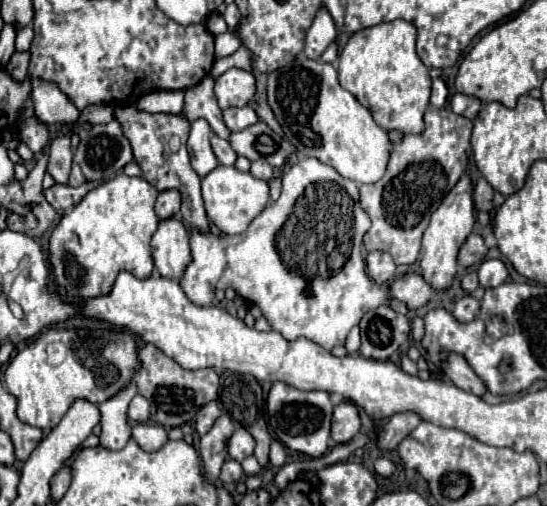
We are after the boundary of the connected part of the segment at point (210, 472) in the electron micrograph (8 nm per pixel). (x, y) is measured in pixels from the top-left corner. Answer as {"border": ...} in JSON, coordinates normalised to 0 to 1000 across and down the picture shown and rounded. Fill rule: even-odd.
{"border":[[[415,818],[400,822],[389,838],[389,846],[367,866],[367,905],[371,905],[371,925],[375,925],[375,941],[382,953],[400,945],[404,921],[415,905],[415,870],[426,858],[426,834]]]}

